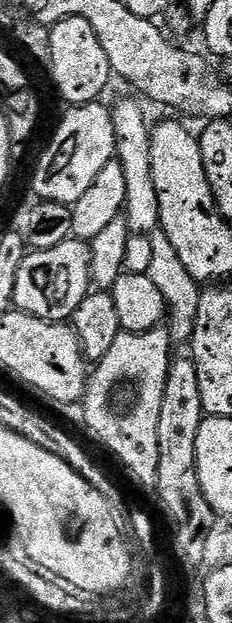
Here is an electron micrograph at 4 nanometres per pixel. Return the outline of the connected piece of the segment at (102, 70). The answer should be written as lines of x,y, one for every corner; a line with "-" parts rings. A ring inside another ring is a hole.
67,18
52,26
49,33
50,63
47,69
53,72
53,81
62,99
69,101
70,106
96,102
111,80
107,54
103,51
96,30
86,19

